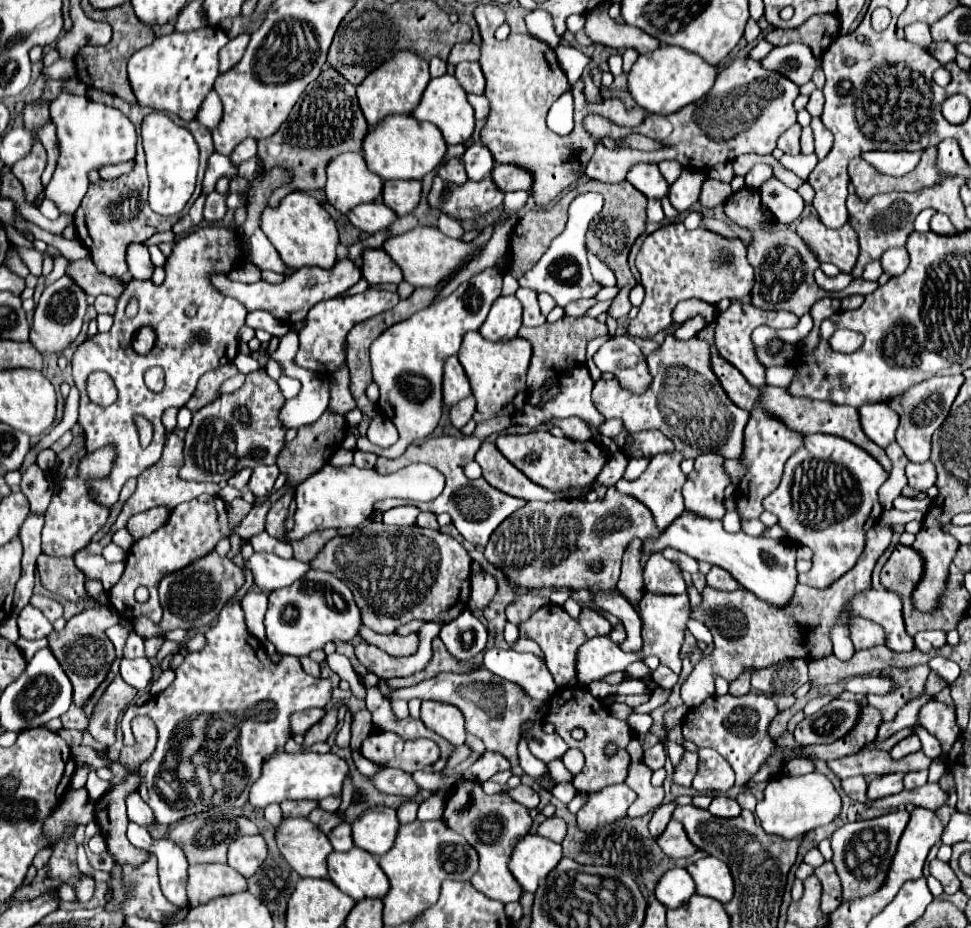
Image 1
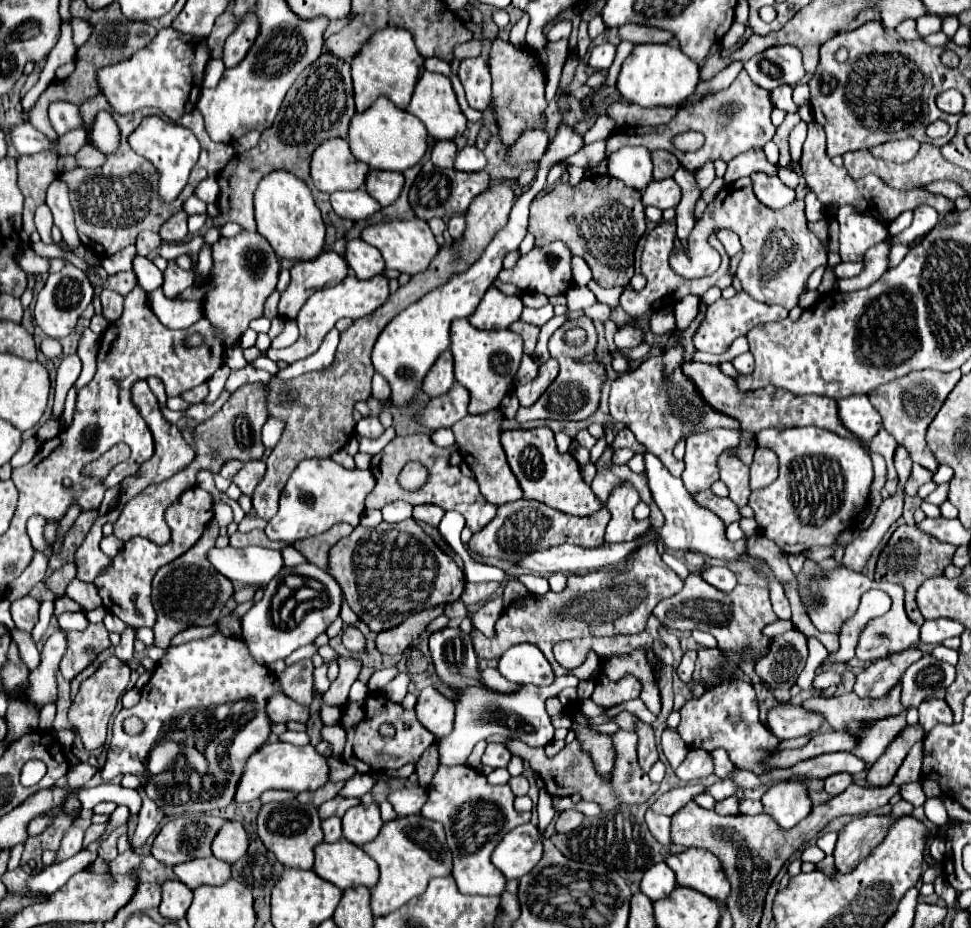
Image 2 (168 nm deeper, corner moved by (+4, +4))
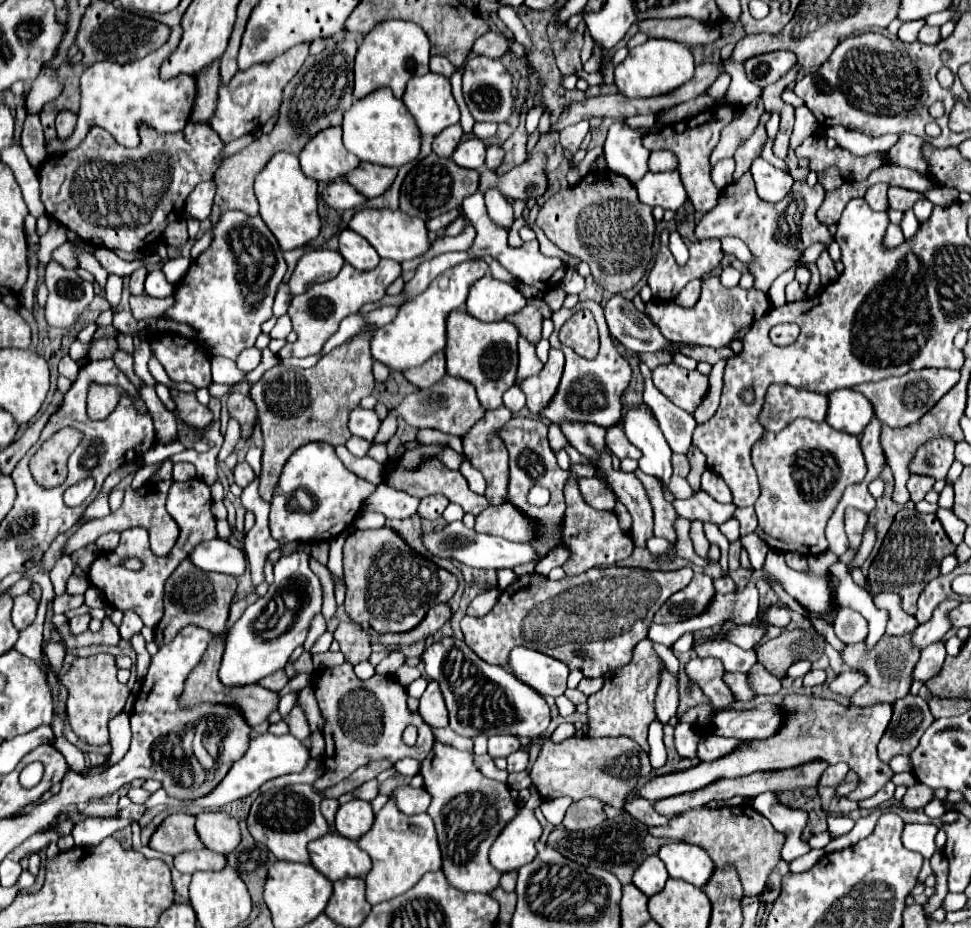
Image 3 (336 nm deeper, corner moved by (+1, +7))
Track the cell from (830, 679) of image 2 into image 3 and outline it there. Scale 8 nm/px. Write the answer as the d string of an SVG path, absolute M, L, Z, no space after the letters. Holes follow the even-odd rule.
M811 670L803 676L803 686L811 688L811 686L819 686L825 682L825 672L823 670Z

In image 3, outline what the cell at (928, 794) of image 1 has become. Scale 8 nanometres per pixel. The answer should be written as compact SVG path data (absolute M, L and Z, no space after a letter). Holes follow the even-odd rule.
M749 804L723 806L715 810L705 808L705 806L693 808L679 816L673 816L665 826L647 828L647 830L655 838L679 840L679 842L689 842L689 844L705 848L705 852L711 856L711 860L717 866L735 864L747 896L757 896L763 890L769 872L781 860L781 848L785 844L785 834L777 832L771 826L771 822Z

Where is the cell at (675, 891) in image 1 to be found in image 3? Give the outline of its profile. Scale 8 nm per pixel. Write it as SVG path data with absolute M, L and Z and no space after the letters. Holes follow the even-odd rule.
M649 856L649 858L645 858L637 866L637 872L633 874L633 884L645 896L653 896L655 892L661 892L663 890L667 878L669 878L669 874L665 870L665 864L657 856Z

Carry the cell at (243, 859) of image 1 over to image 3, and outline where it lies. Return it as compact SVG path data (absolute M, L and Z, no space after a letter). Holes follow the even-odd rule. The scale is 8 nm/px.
M201 812L195 818L197 836L205 848L219 854L229 854L239 846L239 824L227 812Z

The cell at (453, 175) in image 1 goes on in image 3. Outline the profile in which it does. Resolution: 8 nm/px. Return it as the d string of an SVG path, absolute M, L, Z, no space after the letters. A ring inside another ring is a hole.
M453 124L453 126L445 128L443 132L439 132L439 134L435 136L435 140L433 140L433 152L435 152L437 156L449 158L449 156L453 154L453 150L457 148L461 136L463 136L463 132L461 132L461 126L459 126L459 124Z

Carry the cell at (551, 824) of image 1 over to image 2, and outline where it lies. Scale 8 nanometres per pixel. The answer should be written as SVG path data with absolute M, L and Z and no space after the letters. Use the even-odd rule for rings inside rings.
M564 811L560 813L558 821L556 821L556 833L568 833L572 829L576 829L582 823L584 815L578 811Z

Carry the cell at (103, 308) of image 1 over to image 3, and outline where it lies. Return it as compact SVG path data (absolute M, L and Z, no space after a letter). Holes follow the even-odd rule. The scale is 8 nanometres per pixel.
M117 310L117 312L113 314L113 326L115 326L121 334L135 334L135 330L137 330L137 320L133 318L131 312Z

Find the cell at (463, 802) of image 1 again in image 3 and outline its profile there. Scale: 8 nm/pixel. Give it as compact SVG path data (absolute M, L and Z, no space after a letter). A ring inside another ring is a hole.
M441 742L421 762L419 774L425 780L425 790L433 796L427 814L435 822L439 848L443 858L443 872L449 884L465 892L489 894L499 886L501 872L489 864L489 848L503 826L517 814L519 804L511 798L509 788L497 780L485 778L473 764L471 750L455 750Z

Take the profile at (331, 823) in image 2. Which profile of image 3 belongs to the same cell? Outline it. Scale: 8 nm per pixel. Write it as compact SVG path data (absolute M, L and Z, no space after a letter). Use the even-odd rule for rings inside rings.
M323 798L321 802L321 814L325 816L325 820L333 826L333 820L335 820L335 812L339 808L339 802L335 798Z

